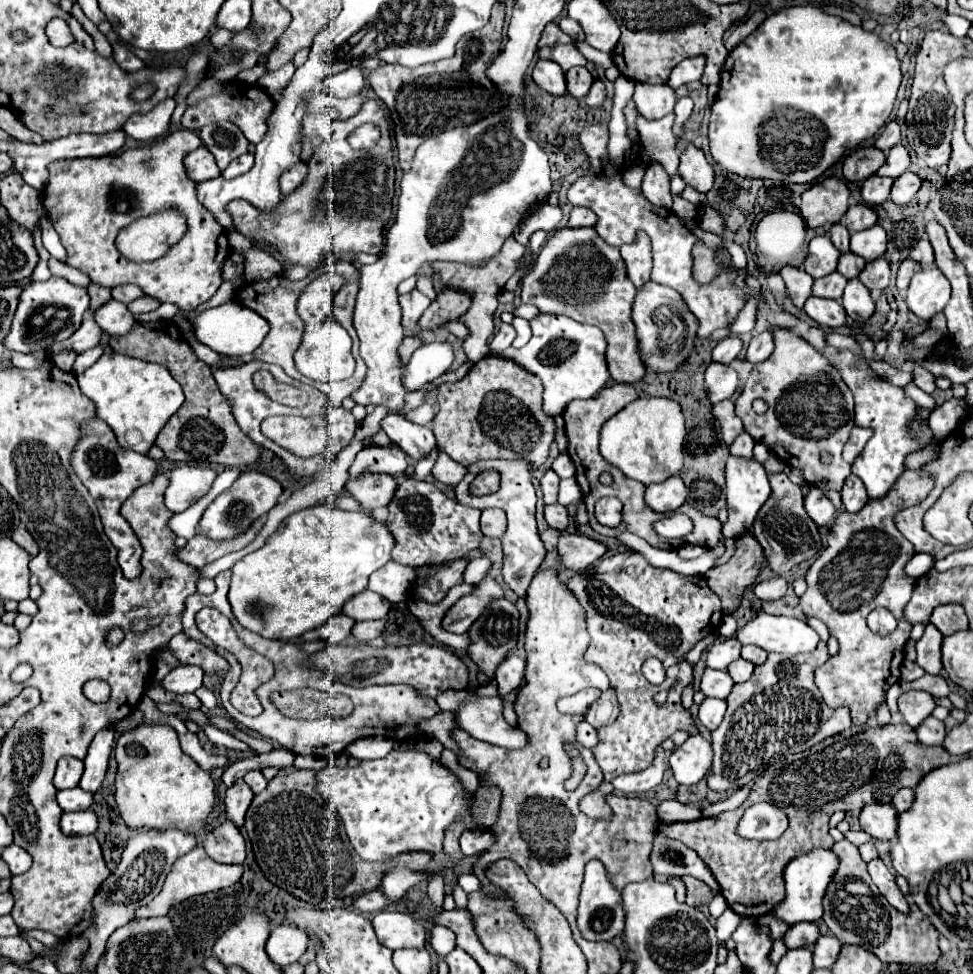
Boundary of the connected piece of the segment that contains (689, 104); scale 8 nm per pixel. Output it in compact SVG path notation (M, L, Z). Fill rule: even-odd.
M683 96L677 100L675 104L675 126L673 126L673 132L675 132L675 138L681 138L683 134L683 124L687 122L687 118L691 116L691 110L693 110L693 100L689 96Z

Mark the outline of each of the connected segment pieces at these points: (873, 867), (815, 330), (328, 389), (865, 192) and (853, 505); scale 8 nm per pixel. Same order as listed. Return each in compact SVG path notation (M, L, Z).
M875 858L867 864L869 868L869 874L871 874L871 880L873 884L879 888L879 892L891 902L893 908L897 908L899 912L909 912L909 904L907 904L907 898L899 892L897 884L895 884L895 876L887 870L887 866Z
M811 327L806 337L803 337L808 343L810 343L816 350L823 350L827 347L825 341L825 331L818 327Z
M353 374L351 378L341 380L341 382L317 384L317 388L319 388L321 392L325 392L325 394L329 396L329 404L331 404L333 408L337 408L337 406L341 406L341 400L343 400L345 396L353 394L353 392L361 386L363 380L365 380L365 374Z
M877 174L869 176L861 186L861 196L867 204L881 204L889 198L893 178L881 178Z
M851 474L845 480L845 486L841 490L841 498L843 498L843 506L847 512L859 512L869 500L863 482L855 474Z

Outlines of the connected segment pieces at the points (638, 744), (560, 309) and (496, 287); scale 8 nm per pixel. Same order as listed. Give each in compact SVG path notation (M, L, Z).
M619 552L603 558L597 566L571 576L567 588L575 594L587 614L587 632L591 636L587 662L595 662L605 670L621 704L619 718L610 727L597 730L599 743L591 748L591 752L601 766L605 780L613 780L625 772L641 772L653 762L655 746L675 730L697 734L691 714L681 710L682 691L692 681L686 681L684 687L683 684L674 686L670 691L668 683L665 686L668 698L663 706L659 706L653 696L663 690L663 684L653 686L647 682L641 666L651 656L659 660L665 660L671 654L683 658L701 638L713 634L717 628L705 626L709 626L709 620L721 624L721 602L717 594L707 588L705 576L681 576L671 570L655 568L637 552Z
M559 228L555 234L547 240L543 250L537 256L535 270L521 282L521 300L525 304L537 306L541 312L549 314L563 314L569 316L581 324L593 324L603 330L607 338L607 362L609 372L613 374L613 380L635 384L645 376L645 364L639 350L639 340L635 332L635 324L631 320L631 304L637 288L627 278L623 258L619 254L619 248L609 246L599 238L599 234L593 228Z
M509 236L501 248L501 254L497 254L497 258L489 260L485 266L481 268L469 268L469 266L461 266L459 262L433 262L431 268L433 272L439 276L439 282L443 288L449 290L461 290L463 294L471 296L471 306L469 310L459 318L461 324L465 324L471 330L471 338L467 338L467 342L463 344L463 350L467 354L467 358L471 362L477 362L479 358L485 358L489 354L489 346L487 340L493 336L493 312L497 310L497 294L503 290L505 282L513 276L513 272L519 268L521 258L525 256L525 246L521 246L513 236Z

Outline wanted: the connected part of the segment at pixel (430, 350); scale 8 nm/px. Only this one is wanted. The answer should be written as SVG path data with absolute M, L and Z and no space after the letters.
M431 342L421 346L413 352L409 362L405 364L403 372L403 386L405 390L421 390L431 380L439 378L443 372L449 370L453 362L453 348L447 342Z

